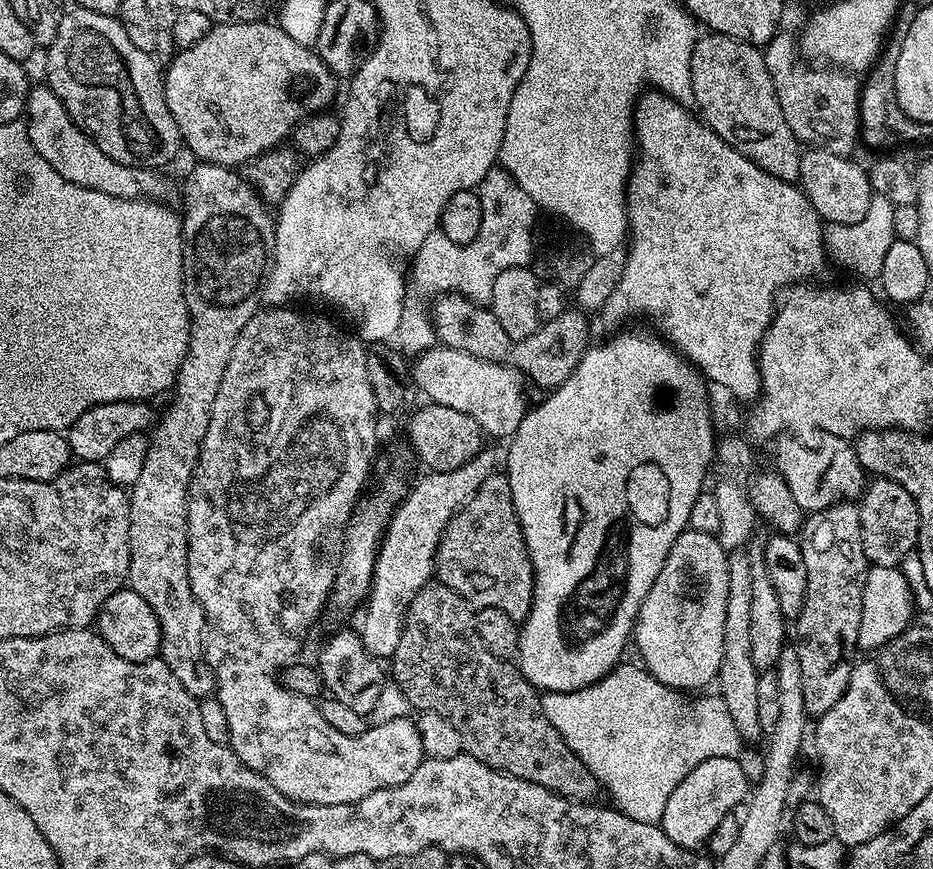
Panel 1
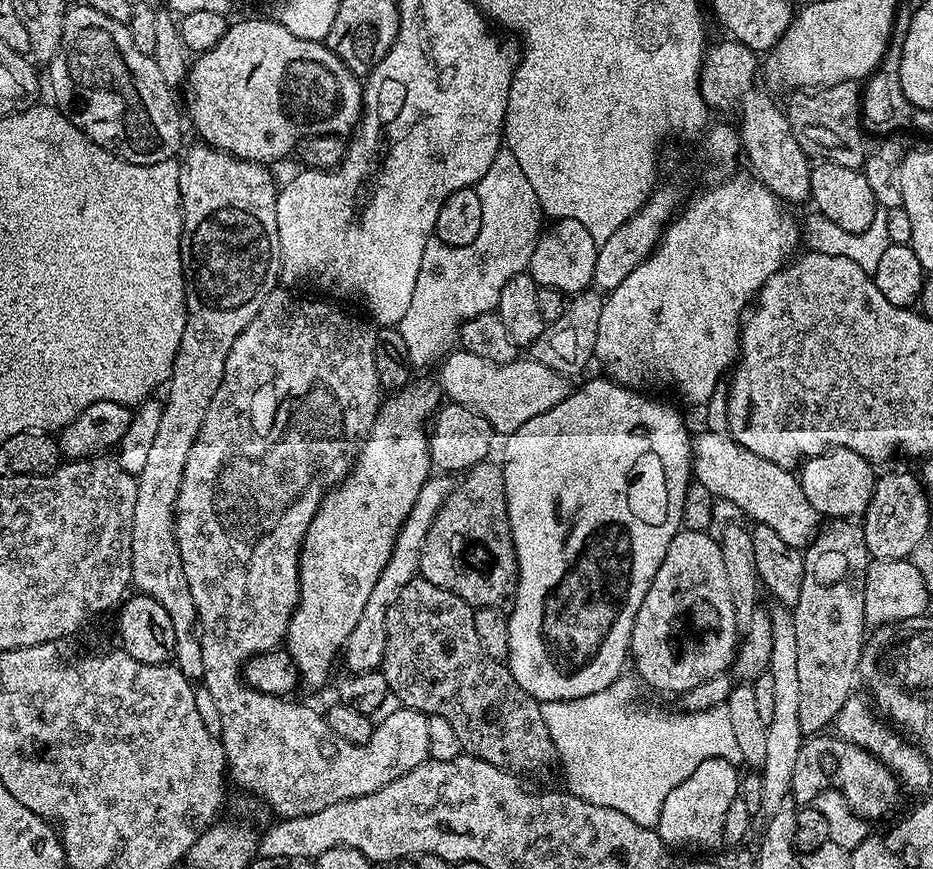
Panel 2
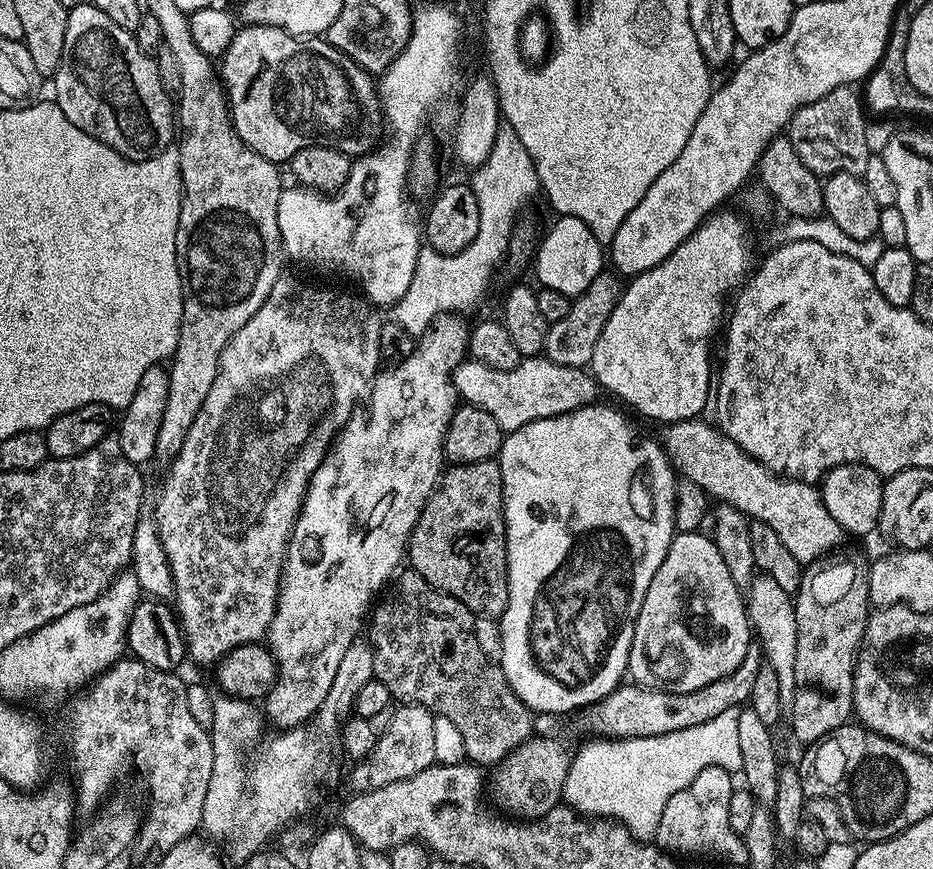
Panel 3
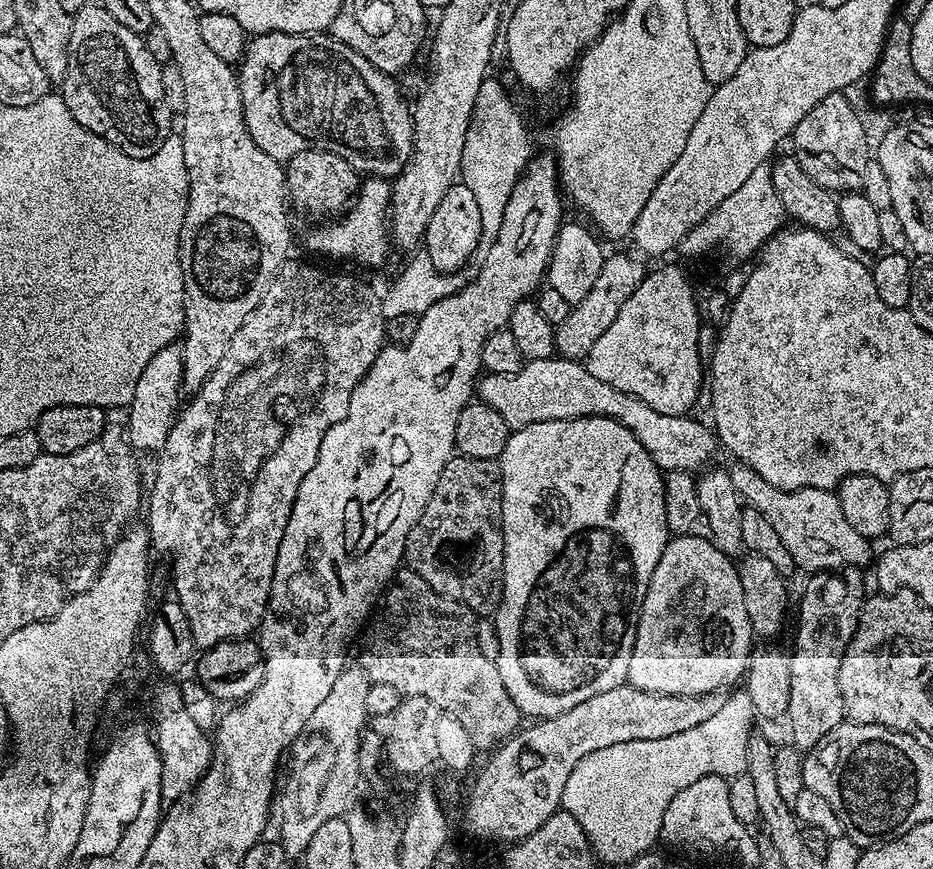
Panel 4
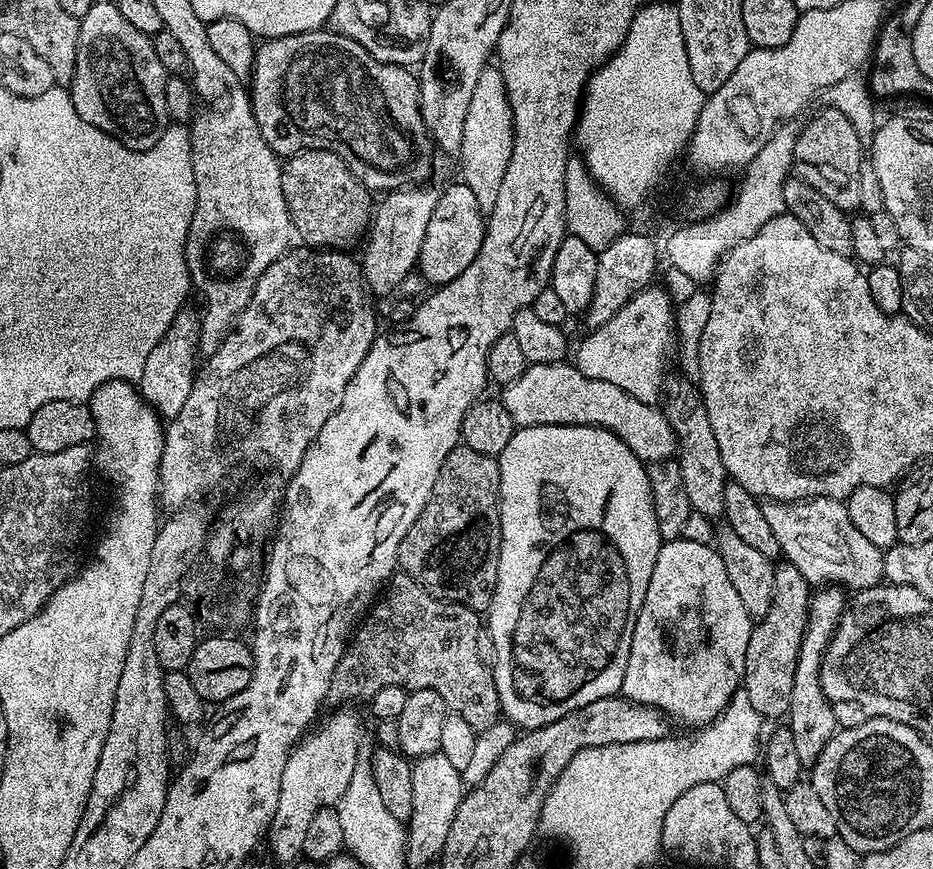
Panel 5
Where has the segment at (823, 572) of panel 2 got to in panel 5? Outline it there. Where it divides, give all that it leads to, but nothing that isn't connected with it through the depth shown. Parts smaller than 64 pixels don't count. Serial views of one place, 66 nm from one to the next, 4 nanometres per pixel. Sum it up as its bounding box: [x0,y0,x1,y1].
[786,586,846,766]

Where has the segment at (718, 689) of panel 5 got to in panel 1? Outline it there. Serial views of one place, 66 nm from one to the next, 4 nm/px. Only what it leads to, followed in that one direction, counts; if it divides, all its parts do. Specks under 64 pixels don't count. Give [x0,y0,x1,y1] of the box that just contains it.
[634,530,729,690]

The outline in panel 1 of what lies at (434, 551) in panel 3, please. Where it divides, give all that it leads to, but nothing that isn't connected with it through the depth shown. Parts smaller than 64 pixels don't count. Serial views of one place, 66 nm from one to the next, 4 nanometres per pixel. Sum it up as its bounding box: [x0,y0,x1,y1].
[434,470,536,622]

